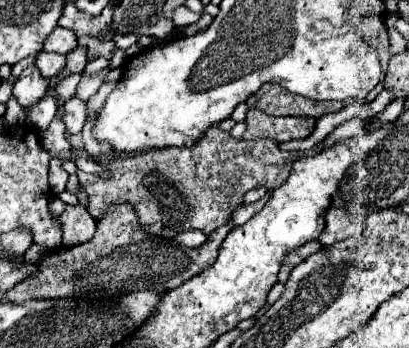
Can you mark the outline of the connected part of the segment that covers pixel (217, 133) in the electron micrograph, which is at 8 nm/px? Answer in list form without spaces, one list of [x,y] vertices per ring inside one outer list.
[[[212,125],[206,131],[206,135],[198,139],[192,147],[168,147],[138,155],[122,155],[102,165],[106,169],[104,175],[86,175],[80,169],[76,171],[76,175],[90,197],[86,209],[96,221],[100,221],[104,213],[110,211],[114,205],[128,203],[134,207],[138,215],[138,225],[146,233],[164,239],[174,239],[178,233],[190,229],[200,229],[206,235],[210,235],[214,229],[218,229],[228,221],[230,213],[242,203],[242,197],[248,189],[258,185],[264,185],[268,189],[280,187],[290,175],[292,159],[298,159],[298,153],[280,151],[272,139],[256,139],[256,141],[236,139],[228,131],[222,131],[218,125]]]

